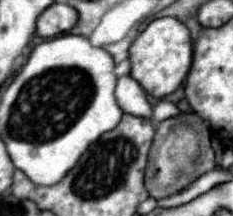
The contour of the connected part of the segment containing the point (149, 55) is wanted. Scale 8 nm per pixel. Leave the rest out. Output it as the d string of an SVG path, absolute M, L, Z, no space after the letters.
M155 18L133 40L129 48L129 60L131 60L131 78L135 78L149 96L161 100L173 94L183 84L191 68L191 62L193 62L191 32L177 18Z

